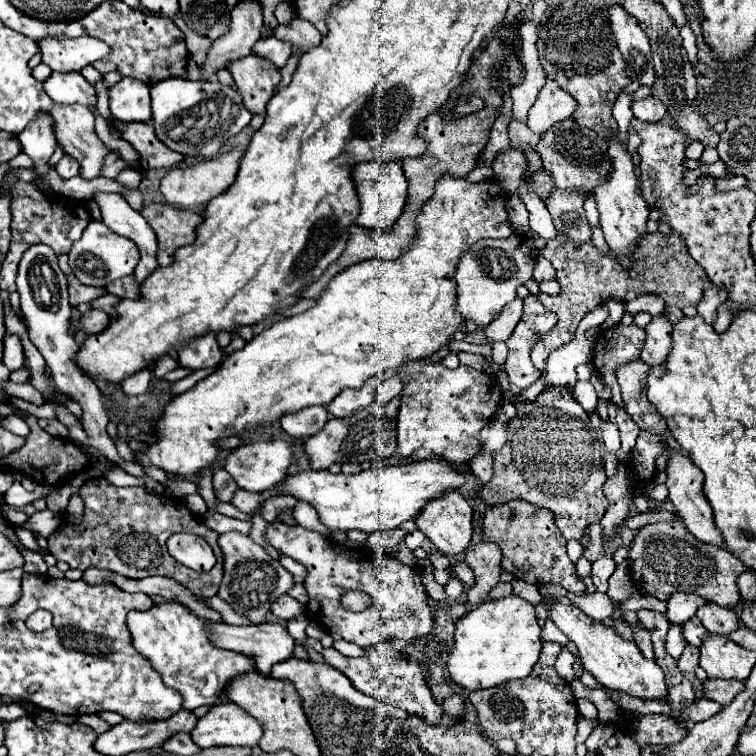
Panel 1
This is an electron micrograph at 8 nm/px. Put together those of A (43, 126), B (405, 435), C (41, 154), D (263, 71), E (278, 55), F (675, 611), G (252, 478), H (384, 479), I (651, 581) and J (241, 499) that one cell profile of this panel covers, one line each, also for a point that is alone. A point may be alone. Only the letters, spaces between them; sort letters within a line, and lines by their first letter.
A C
B
D
E
F
G
H
I
J

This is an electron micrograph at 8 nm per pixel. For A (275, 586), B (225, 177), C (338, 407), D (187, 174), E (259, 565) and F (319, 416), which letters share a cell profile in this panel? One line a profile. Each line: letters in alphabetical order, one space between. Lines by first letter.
A E
B D
C
F

